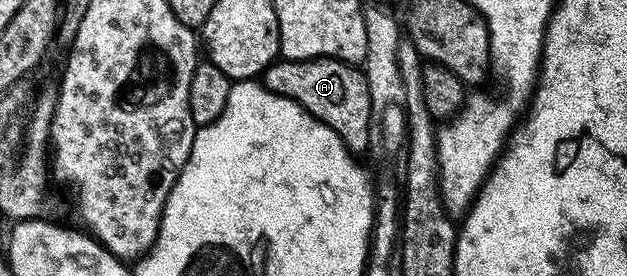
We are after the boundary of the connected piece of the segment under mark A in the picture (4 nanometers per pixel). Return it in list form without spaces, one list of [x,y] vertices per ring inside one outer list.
[[[279,58],[262,72],[260,79],[269,91],[296,100],[305,111],[331,127],[351,153],[359,153],[369,145],[370,118],[375,118],[376,103],[367,76],[357,66],[340,59]]]

